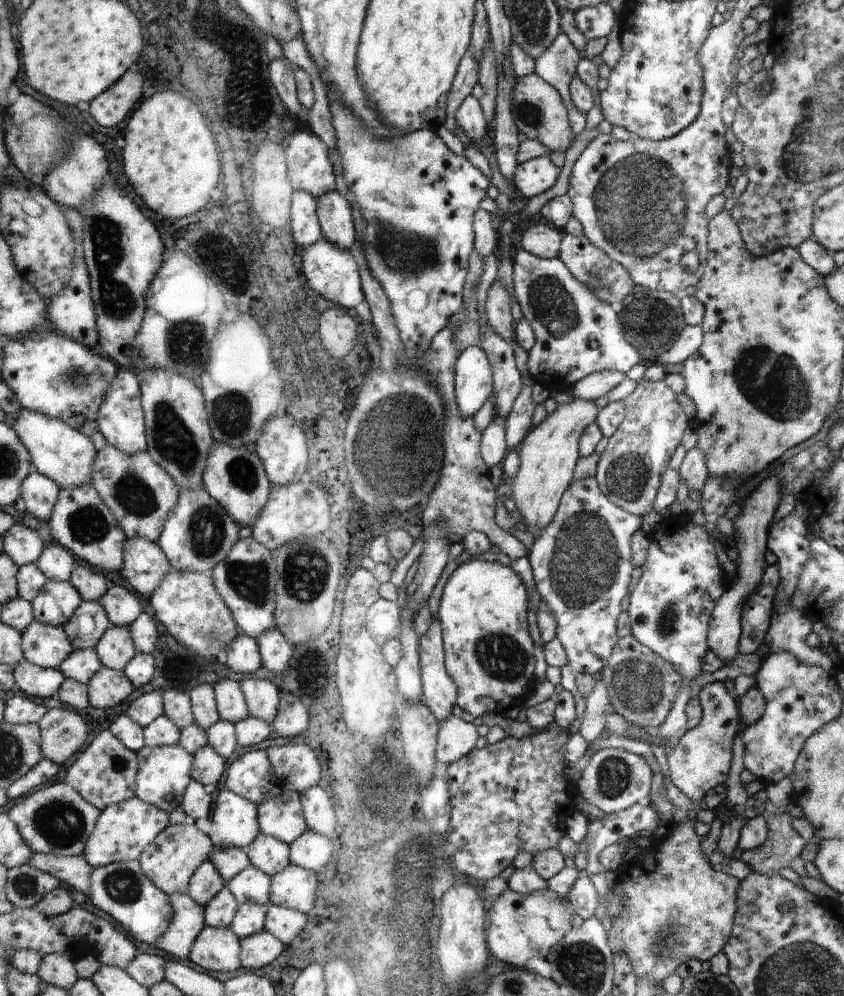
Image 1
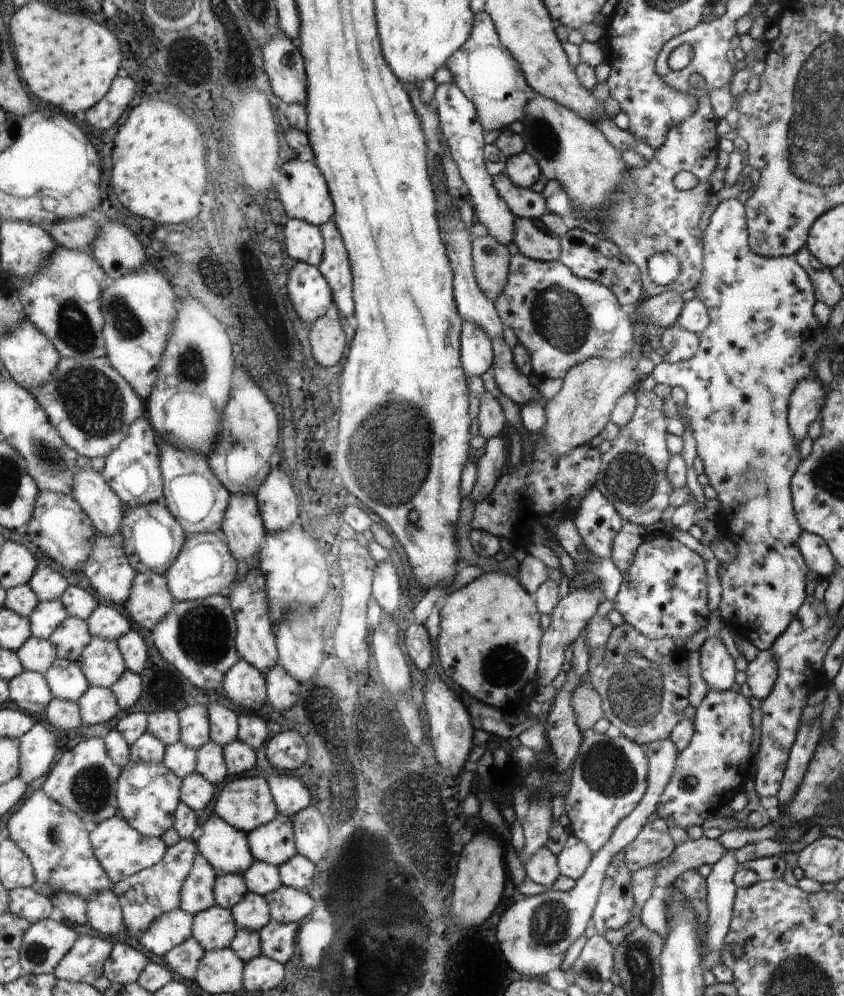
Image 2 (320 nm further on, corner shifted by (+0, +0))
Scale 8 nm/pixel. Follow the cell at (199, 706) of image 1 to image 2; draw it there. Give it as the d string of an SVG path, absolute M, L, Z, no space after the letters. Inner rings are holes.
M207 705L188 706L179 714L180 738L182 742L197 751L204 744L210 742L210 720Z

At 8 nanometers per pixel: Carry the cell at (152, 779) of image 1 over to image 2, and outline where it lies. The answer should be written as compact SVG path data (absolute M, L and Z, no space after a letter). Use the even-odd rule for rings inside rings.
M129 762L123 769L118 780L118 814L136 828L146 839L160 838L166 830L175 824L175 811L181 801L182 781L162 763L132 763Z

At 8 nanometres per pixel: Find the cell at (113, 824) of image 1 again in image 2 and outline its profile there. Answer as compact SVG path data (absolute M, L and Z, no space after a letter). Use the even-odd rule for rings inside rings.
M119 814L102 823L98 823L90 833L91 844L94 846L95 856L103 865L104 872L111 881L117 883L127 876L135 875L146 867L154 867L163 858L167 846L160 838L146 839L136 828L128 824Z

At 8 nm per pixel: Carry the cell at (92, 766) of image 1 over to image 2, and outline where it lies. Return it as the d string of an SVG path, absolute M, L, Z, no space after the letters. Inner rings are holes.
M92 737L79 743L47 773L43 783L44 792L65 809L78 813L84 822L102 823L118 814L118 780L123 769L108 754L102 737Z

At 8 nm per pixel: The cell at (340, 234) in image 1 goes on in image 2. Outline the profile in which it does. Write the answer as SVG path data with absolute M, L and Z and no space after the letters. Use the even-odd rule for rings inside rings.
M334 219L320 228L326 250L323 252L323 262L317 267L333 292L334 309L340 311L344 318L352 318L355 315L355 299L350 256Z

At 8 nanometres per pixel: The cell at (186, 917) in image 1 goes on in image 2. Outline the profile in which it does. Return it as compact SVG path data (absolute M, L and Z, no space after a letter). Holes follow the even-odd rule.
M188 937L184 942L172 948L164 955L164 960L170 970L178 972L182 978L195 980L200 959L206 954L204 948L194 937Z

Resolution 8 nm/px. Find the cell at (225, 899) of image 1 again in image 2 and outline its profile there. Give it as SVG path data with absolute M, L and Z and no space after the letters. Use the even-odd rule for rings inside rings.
M214 904L193 916L191 936L199 941L204 952L229 947L236 931L231 909Z

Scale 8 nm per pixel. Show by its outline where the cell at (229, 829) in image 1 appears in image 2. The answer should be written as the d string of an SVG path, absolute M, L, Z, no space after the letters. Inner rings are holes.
M213 814L208 821L203 824L204 834L198 840L198 850L212 865L214 872L218 875L237 874L242 875L254 863L255 857L251 852L248 834L236 827L229 825L224 818Z

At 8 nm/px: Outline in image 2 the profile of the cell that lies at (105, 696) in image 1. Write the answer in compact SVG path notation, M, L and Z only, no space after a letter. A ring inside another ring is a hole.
M90 686L77 703L85 725L108 722L118 714L115 693L106 687Z

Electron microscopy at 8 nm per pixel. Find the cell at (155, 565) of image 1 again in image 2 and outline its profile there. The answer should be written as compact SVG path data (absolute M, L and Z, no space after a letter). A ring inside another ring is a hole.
M146 571L136 574L134 578L134 586L131 588L130 598L127 600L124 610L130 616L134 624L138 624L140 628L146 631L154 631L154 628L160 624L161 620L175 606L175 599L171 595L170 586L167 584L165 577L160 576L152 571Z

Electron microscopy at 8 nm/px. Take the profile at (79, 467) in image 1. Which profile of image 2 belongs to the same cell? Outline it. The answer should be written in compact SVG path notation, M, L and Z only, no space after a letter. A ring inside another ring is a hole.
M77 467L73 478L73 489L70 496L79 501L79 505L93 522L95 529L100 535L108 535L112 538L119 538L120 525L124 515L124 504L116 496L116 493L110 488L105 478L92 470Z

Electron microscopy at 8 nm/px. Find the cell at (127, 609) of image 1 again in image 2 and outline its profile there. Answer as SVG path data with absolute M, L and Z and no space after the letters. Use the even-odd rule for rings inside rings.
M103 601L98 603L86 622L93 638L118 641L123 634L131 630L126 611L114 605L110 608L104 605Z

